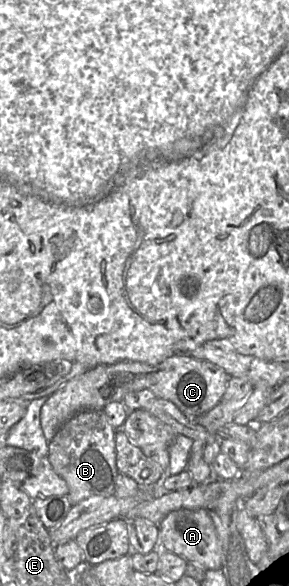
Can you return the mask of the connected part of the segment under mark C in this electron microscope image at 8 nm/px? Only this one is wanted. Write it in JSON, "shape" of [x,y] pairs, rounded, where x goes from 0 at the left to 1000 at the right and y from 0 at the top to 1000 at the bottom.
{"shape":[[[630,604],[599,606],[540,625],[484,618],[346,623],[256,643],[163,679],[142,696],[142,730],[173,754],[211,727],[266,705],[356,701],[377,688],[426,688],[446,669],[491,666],[516,666],[540,679],[599,688],[647,713],[685,715],[765,686],[792,647],[747,623]]]}

